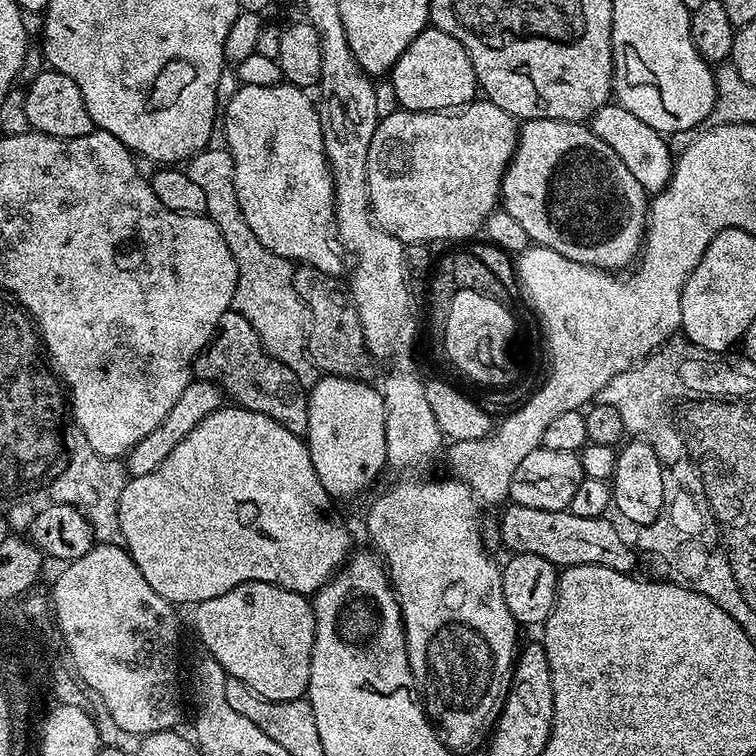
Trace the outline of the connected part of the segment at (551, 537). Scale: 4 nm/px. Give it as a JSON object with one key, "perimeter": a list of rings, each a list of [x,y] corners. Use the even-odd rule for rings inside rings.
{"perimeter":[[[509,503],[502,511],[504,512],[500,520],[498,520],[498,527],[500,529],[500,541],[503,547],[506,546],[508,548],[507,551],[509,553],[515,554],[521,552],[522,554],[538,554],[538,558],[546,558],[546,562],[555,564],[561,569],[573,568],[574,566],[578,566],[579,564],[597,564],[598,566],[606,566],[610,570],[618,570],[619,572],[627,573],[631,573],[633,569],[635,569],[632,567],[634,567],[636,564],[637,553],[634,551],[634,548],[634,553],[632,553],[631,546],[628,545],[622,537],[620,537],[619,530],[616,529],[610,521],[608,521],[608,518],[578,518],[578,514],[574,514],[571,510],[565,510],[562,512],[555,512],[554,510],[534,510],[534,506],[522,506],[521,504],[514,503]]]}

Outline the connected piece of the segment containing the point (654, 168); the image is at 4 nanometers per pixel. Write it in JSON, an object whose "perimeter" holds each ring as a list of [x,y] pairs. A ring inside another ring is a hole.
{"perimeter":[[[609,102],[599,108],[590,117],[590,127],[594,134],[598,134],[598,138],[602,138],[602,142],[606,142],[606,146],[610,146],[610,150],[614,150],[614,154],[618,154],[618,158],[622,158],[622,162],[626,162],[630,174],[642,182],[645,192],[660,192],[672,180],[674,153],[668,149],[664,141],[667,139],[658,130],[646,126],[642,118],[634,118],[634,114],[630,114],[630,110],[618,102]]]}

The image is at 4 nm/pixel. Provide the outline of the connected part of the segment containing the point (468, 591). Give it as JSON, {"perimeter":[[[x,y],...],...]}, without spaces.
{"perimeter":[[[449,478],[432,480],[429,484],[396,484],[368,508],[371,547],[386,565],[388,579],[396,589],[404,623],[406,654],[416,689],[420,691],[424,710],[436,735],[453,750],[470,747],[483,734],[484,727],[486,732],[500,715],[518,655],[518,625],[502,594],[501,565],[488,557],[479,507],[477,497],[467,484]]]}

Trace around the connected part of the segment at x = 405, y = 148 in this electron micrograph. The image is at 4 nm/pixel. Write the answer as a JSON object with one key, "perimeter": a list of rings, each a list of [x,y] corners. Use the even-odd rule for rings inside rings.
{"perimeter":[[[477,98],[463,108],[442,112],[395,111],[381,119],[374,130],[374,138],[370,138],[368,193],[378,223],[405,244],[464,240],[479,233],[484,221],[501,203],[504,172],[516,153],[516,141],[520,138],[516,117],[494,106],[487,98]]]}

